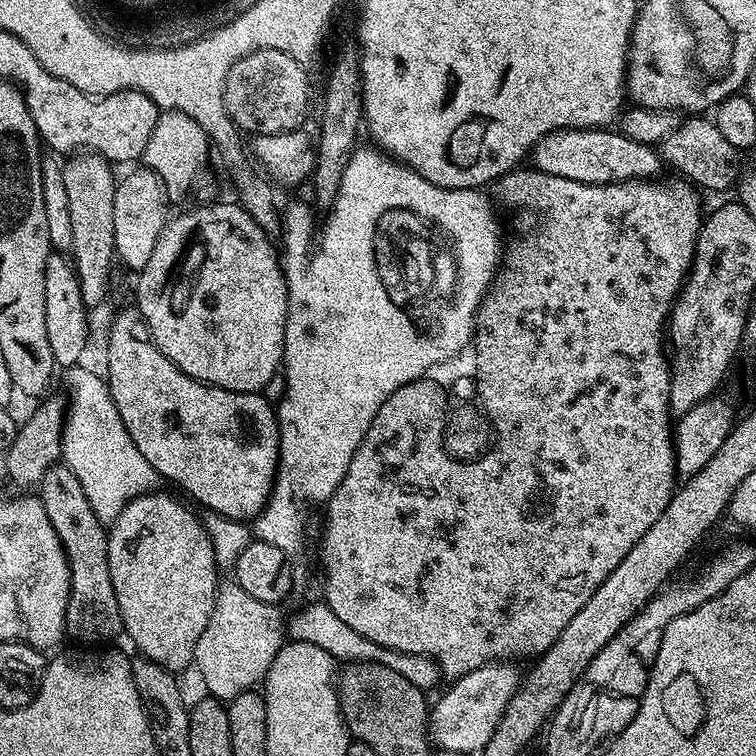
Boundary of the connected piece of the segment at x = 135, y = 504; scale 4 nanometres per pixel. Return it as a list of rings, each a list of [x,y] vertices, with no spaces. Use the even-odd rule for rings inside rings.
[[[153,490],[145,493],[144,496],[134,497],[132,501],[126,504],[125,508],[113,524],[108,528],[108,557],[110,558],[110,582],[114,582],[114,598],[118,598],[118,610],[122,614],[124,623],[123,631],[128,632],[130,639],[136,643],[136,652],[145,656],[147,660],[158,662],[158,666],[167,668],[169,672],[177,674],[183,673],[184,667],[193,663],[195,654],[195,643],[201,637],[206,629],[206,624],[210,621],[211,611],[214,610],[216,588],[218,583],[218,567],[215,560],[214,546],[208,537],[207,530],[204,528],[204,521],[198,515],[195,516],[186,505],[180,500],[175,500],[172,496],[167,496],[161,490]]]

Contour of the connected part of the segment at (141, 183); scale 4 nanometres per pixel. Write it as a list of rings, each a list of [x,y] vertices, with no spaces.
[[[136,166],[133,172],[128,172],[125,176],[119,177],[114,194],[114,242],[116,243],[116,255],[119,263],[124,263],[126,267],[139,270],[150,262],[150,254],[154,251],[162,230],[170,219],[170,201],[167,196],[167,188],[162,178],[154,170],[145,166]]]

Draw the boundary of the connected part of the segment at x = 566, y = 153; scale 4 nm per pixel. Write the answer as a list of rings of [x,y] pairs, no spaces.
[[[563,128],[546,134],[532,147],[530,164],[537,172],[587,184],[646,180],[659,177],[662,169],[659,151],[653,145],[634,142],[634,138],[626,138],[618,130],[604,128]]]

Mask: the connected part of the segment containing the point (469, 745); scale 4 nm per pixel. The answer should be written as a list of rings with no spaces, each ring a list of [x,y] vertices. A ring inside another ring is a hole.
[[[508,662],[483,664],[478,670],[465,672],[463,676],[453,683],[456,685],[449,692],[447,690],[443,693],[441,700],[430,708],[428,718],[427,734],[430,737],[431,743],[437,749],[440,747],[444,752],[483,753],[486,742],[490,742],[490,738],[494,734],[494,730],[498,726],[506,706],[510,702],[510,698],[515,694],[516,689],[520,687],[521,673],[516,673],[510,665],[511,663]]]

